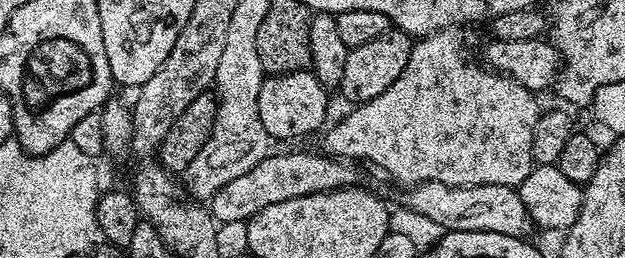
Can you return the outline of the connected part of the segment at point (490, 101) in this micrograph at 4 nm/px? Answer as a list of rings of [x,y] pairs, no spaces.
[[[454,29],[438,30],[436,34],[428,34],[420,37],[411,47],[409,64],[405,64],[405,72],[381,96],[377,96],[368,102],[358,103],[351,111],[328,132],[323,138],[322,153],[329,154],[333,158],[349,158],[352,160],[362,160],[364,163],[372,162],[375,166],[387,170],[391,178],[396,178],[399,182],[406,184],[418,184],[421,182],[440,182],[450,186],[480,186],[481,184],[501,184],[502,186],[514,186],[518,188],[529,176],[533,169],[531,161],[531,149],[533,148],[533,128],[537,124],[541,113],[541,105],[534,93],[526,90],[521,84],[517,84],[510,76],[506,74],[496,74],[494,70],[478,61],[471,62],[471,54],[467,51],[467,42],[462,38],[462,33]]]

